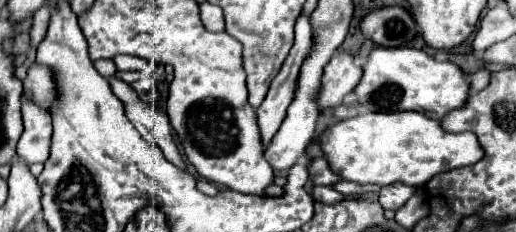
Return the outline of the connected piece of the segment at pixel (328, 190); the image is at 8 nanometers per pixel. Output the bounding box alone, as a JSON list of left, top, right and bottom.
[312,185,344,205]

